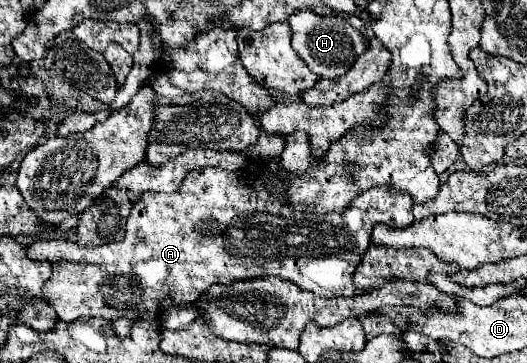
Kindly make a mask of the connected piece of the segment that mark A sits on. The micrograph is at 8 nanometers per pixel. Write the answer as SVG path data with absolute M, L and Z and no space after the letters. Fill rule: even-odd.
M203 167L191 171L177 193L143 193L127 217L125 241L99 247L83 247L69 241L35 241L27 255L35 261L51 261L53 273L43 293L61 321L87 317L137 319L143 313L163 313L171 305L195 303L211 285L233 285L235 281L259 277L283 277L319 297L355 297L367 293L355 287L353 273L371 245L373 227L383 223L391 229L413 225L411 195L397 189L373 187L357 195L343 213L303 213L289 205L285 197L271 197L259 181L243 171Z

